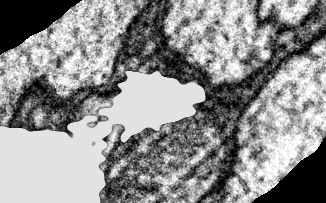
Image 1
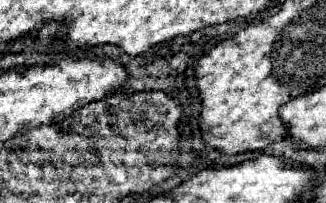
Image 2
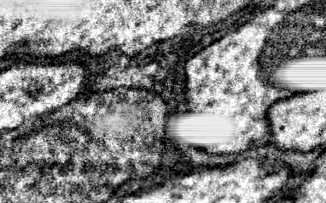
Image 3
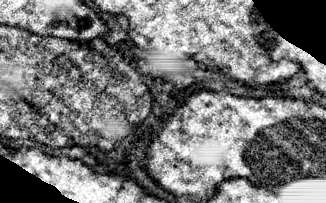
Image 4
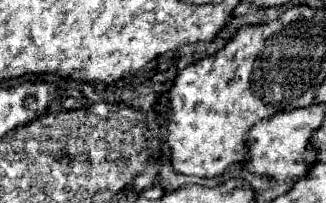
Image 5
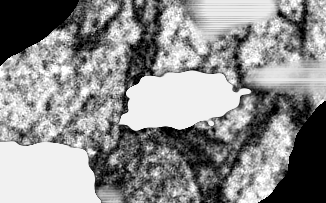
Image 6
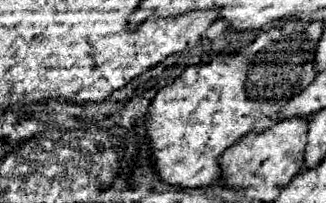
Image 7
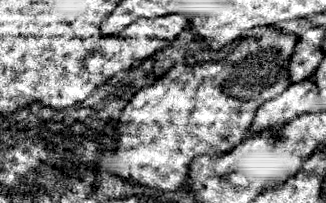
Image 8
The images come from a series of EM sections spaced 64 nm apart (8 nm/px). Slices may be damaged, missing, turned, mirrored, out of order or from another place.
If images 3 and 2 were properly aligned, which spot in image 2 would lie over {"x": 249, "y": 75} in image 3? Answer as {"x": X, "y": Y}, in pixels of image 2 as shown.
{"x": 252, "y": 81}

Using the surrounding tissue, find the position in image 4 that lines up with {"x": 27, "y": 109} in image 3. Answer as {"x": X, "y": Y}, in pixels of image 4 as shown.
{"x": 51, "y": 28}

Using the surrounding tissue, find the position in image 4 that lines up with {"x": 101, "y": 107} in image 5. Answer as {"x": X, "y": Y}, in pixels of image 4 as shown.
{"x": 112, "y": 66}

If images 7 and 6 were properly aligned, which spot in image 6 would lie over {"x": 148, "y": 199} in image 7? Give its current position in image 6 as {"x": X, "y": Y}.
{"x": 227, "y": 178}

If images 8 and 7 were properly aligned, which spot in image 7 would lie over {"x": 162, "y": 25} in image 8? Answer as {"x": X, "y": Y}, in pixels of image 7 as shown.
{"x": 179, "y": 28}

